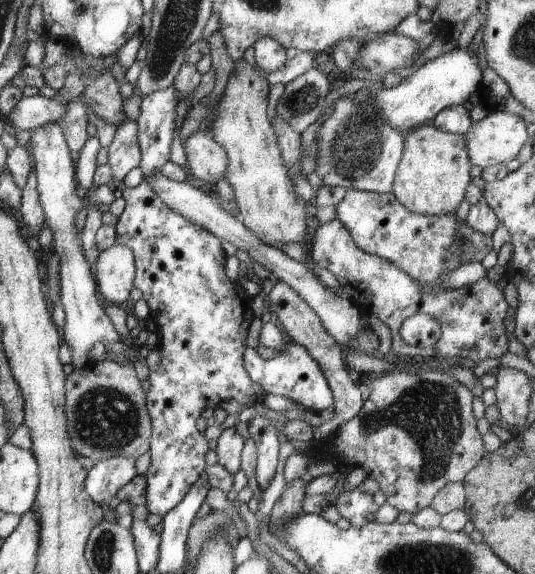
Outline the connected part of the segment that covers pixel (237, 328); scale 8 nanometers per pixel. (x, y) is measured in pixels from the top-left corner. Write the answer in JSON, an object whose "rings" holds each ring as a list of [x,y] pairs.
{"rings":[[[172,86],[158,92],[150,93],[148,96],[142,97],[141,107],[140,107],[140,115],[138,119],[135,120],[137,122],[137,131],[138,131],[138,140],[141,148],[141,161],[140,168],[143,172],[144,180],[136,187],[124,187],[120,186],[118,189],[118,194],[122,196],[126,202],[125,209],[120,217],[117,218],[117,223],[115,224],[115,231],[117,232],[116,237],[116,245],[122,245],[123,247],[129,248],[135,256],[135,277],[133,280],[134,288],[138,288],[140,292],[143,294],[144,300],[148,303],[149,306],[149,318],[155,323],[157,327],[157,334],[159,335],[159,350],[162,352],[160,366],[157,370],[154,370],[149,374],[150,381],[150,390],[146,395],[146,406],[148,409],[148,414],[151,420],[152,432],[150,439],[150,456],[151,456],[151,465],[148,468],[148,471],[145,473],[147,478],[146,485],[146,506],[148,512],[150,514],[158,514],[158,516],[164,516],[167,512],[170,512],[177,504],[180,504],[180,501],[188,494],[188,491],[191,489],[191,486],[198,480],[198,477],[203,474],[205,466],[205,456],[208,454],[210,446],[208,444],[210,441],[198,431],[196,427],[196,420],[200,417],[200,414],[204,412],[206,408],[218,408],[220,402],[226,402],[226,400],[237,400],[242,404],[248,404],[249,400],[254,400],[256,396],[258,399],[253,403],[255,406],[256,403],[263,403],[266,395],[264,394],[264,389],[256,384],[246,372],[244,363],[243,363],[243,354],[247,349],[246,346],[246,336],[248,332],[248,328],[254,320],[255,316],[252,311],[252,307],[250,307],[253,297],[248,295],[246,291],[238,284],[238,282],[232,282],[226,276],[224,271],[224,265],[227,259],[226,254],[224,253],[224,249],[222,249],[222,241],[214,236],[209,230],[202,228],[200,225],[194,224],[192,221],[189,221],[185,216],[182,216],[180,213],[176,213],[174,209],[168,208],[166,204],[160,200],[160,197],[152,190],[147,184],[147,178],[150,175],[156,174],[161,170],[162,166],[169,161],[171,142],[175,135],[176,121],[175,121],[175,108],[177,103],[177,94],[178,91]]]}

